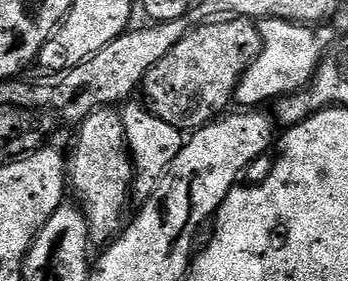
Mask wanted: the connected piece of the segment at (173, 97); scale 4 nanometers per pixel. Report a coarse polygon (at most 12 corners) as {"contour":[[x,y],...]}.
{"contour":[[249,17],[191,28],[142,80],[183,131],[231,108],[263,44]]}

